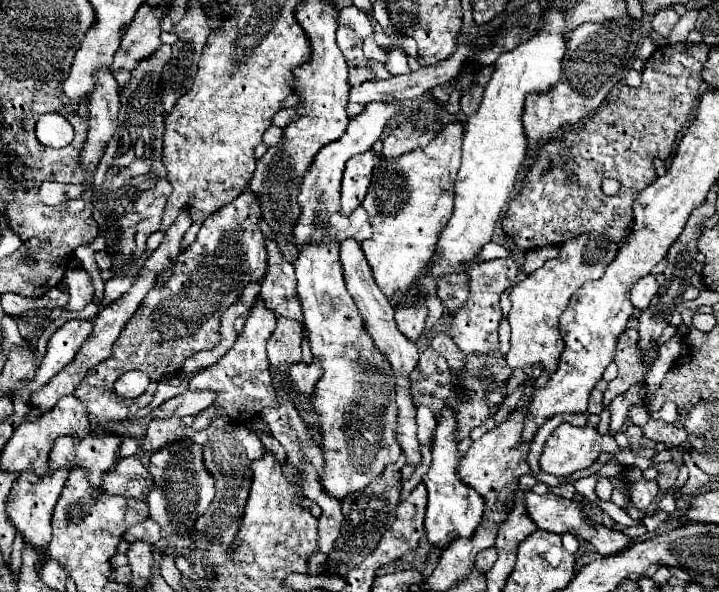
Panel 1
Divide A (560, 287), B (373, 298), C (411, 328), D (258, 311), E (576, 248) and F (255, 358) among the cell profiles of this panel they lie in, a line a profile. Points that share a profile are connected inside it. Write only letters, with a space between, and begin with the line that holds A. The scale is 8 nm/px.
A E
B
C
D F

